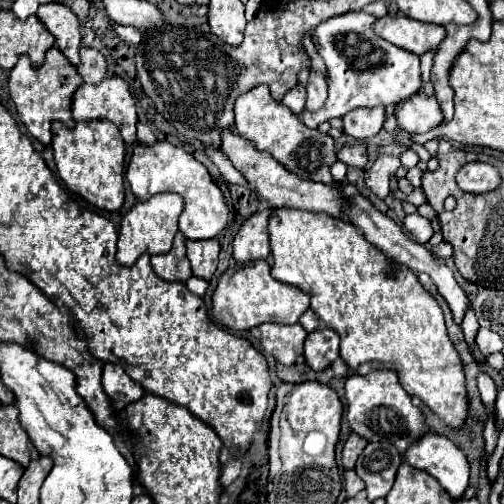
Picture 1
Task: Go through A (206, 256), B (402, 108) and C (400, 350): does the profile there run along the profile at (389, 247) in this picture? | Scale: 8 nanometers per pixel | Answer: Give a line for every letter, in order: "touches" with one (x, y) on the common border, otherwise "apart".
A: apart
B: apart
C: touches (380, 249)

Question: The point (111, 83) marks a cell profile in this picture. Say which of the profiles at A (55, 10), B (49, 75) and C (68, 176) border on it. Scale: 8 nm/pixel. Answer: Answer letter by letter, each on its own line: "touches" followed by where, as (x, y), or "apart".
A: apart
B: touches (71, 101)
C: touches (110, 121)

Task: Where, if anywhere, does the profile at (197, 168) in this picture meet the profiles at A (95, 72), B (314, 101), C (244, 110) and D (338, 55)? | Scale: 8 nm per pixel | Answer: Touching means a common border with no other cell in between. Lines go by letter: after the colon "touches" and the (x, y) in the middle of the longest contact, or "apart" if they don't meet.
A: apart
B: apart
C: apart
D: apart

